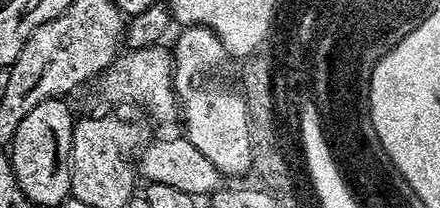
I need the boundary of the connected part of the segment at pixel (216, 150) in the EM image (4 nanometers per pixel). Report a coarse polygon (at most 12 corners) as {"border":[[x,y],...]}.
{"border":[[216,32],[172,45],[184,137],[224,176],[250,174],[246,99]]}

